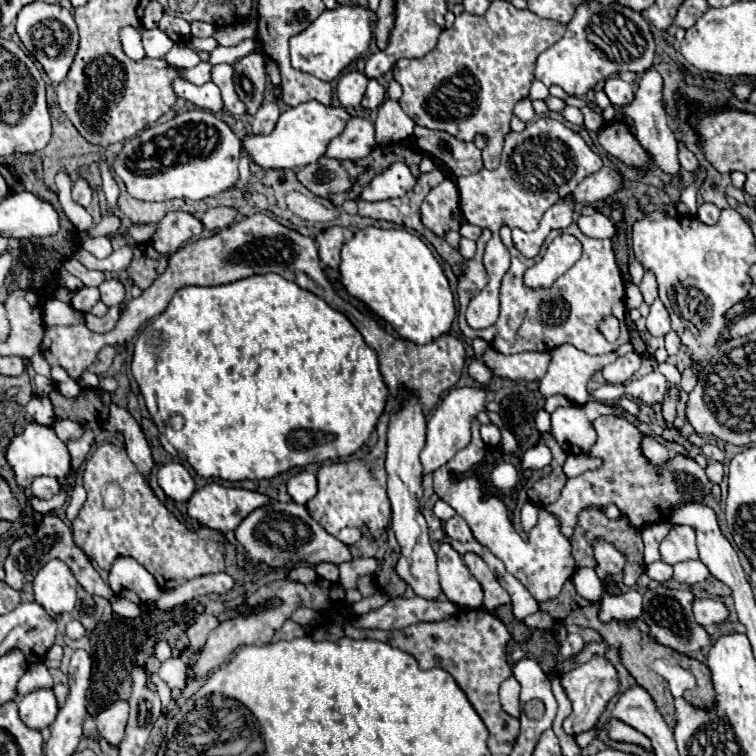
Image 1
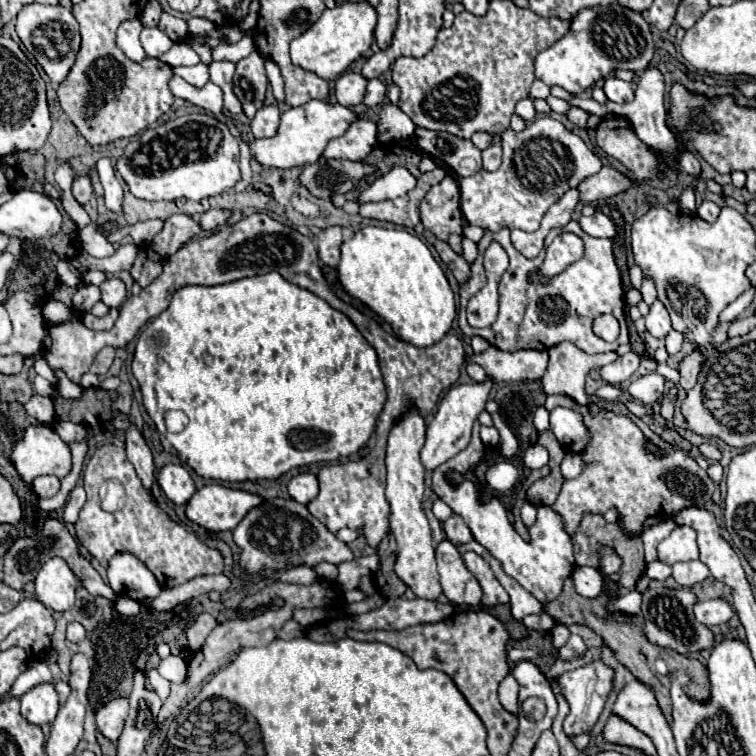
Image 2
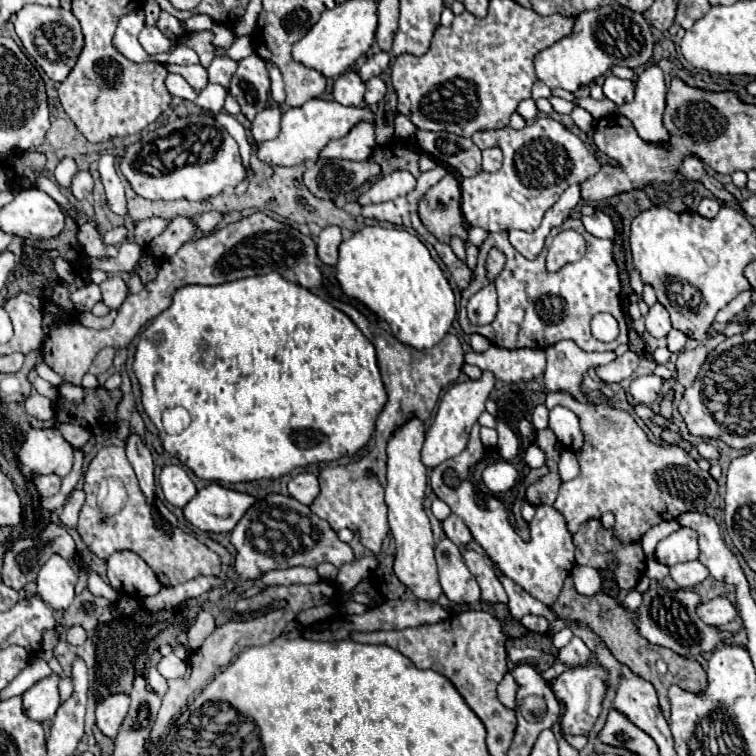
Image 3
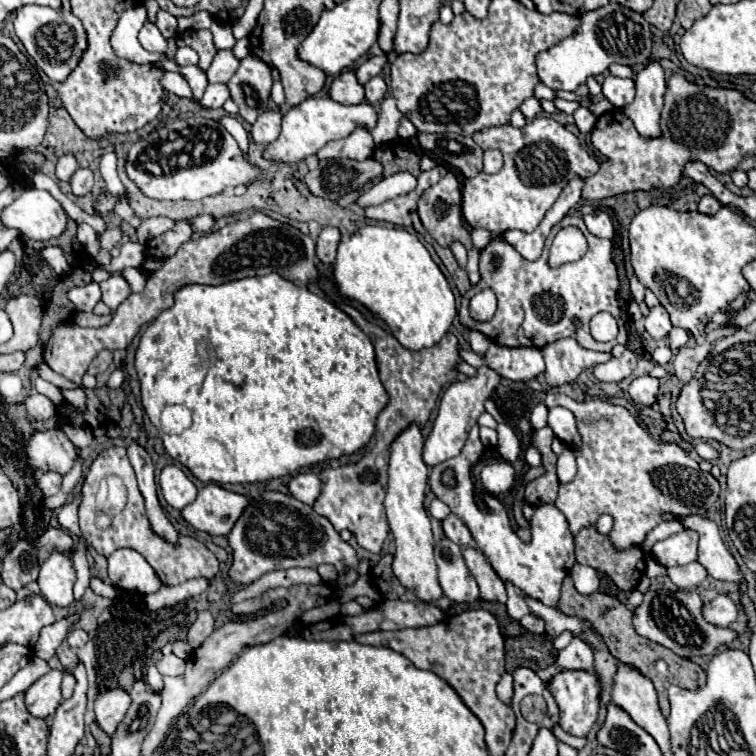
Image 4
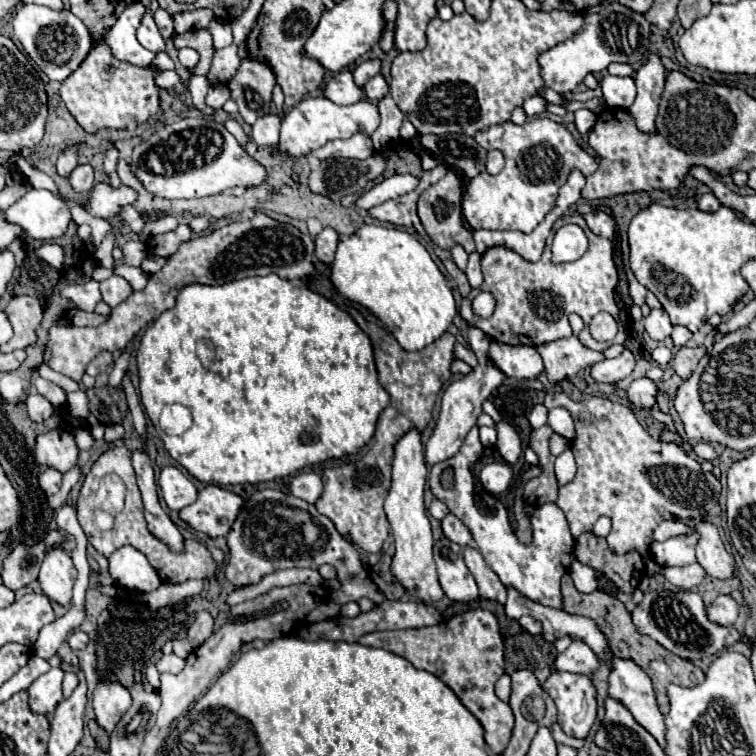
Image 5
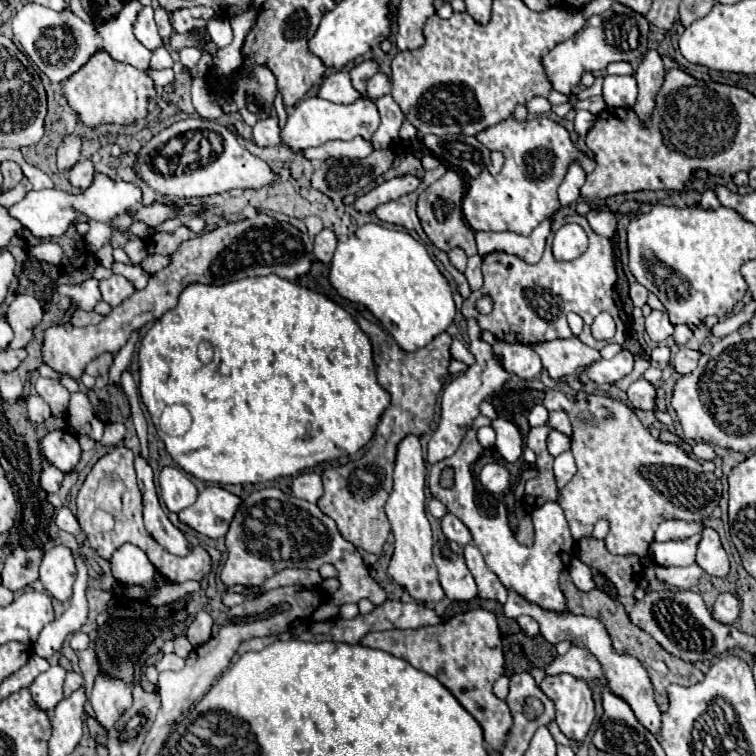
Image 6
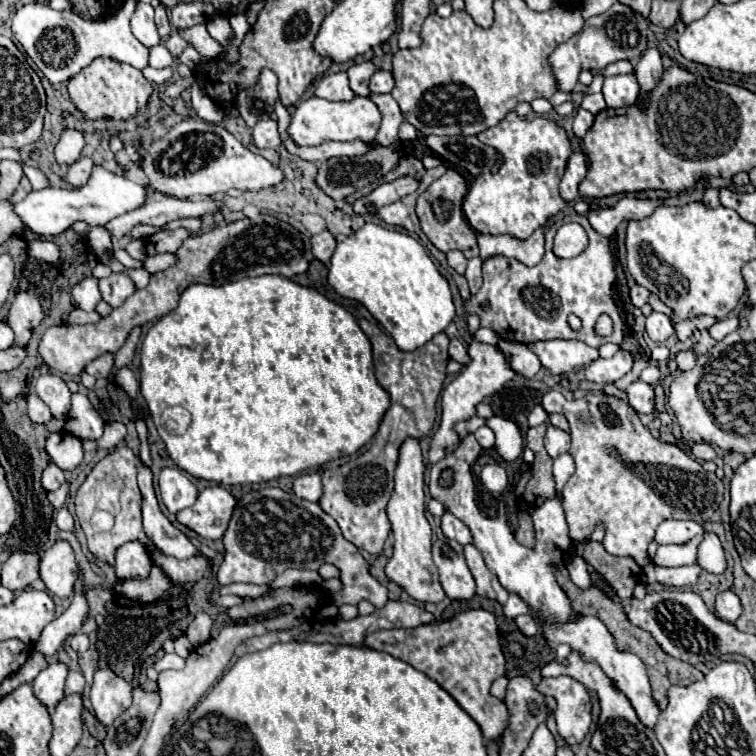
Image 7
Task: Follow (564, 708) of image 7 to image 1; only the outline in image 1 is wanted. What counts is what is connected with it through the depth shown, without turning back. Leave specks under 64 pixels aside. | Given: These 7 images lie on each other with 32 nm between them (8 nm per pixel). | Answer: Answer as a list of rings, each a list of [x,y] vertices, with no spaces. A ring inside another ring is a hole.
[[[594,656],[590,662],[582,664],[580,668],[576,668],[572,672],[564,672],[560,676],[560,682],[562,682],[562,688],[564,688],[566,696],[572,702],[572,714],[564,720],[564,732],[570,734],[570,736],[592,730],[596,726],[600,714],[604,712],[608,700],[618,692],[616,670],[610,662],[604,660],[604,656]]]

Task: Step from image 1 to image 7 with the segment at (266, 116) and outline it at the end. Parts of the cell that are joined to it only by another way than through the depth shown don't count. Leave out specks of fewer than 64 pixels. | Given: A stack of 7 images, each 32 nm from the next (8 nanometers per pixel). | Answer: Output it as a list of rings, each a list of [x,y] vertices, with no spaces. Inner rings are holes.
[[[260,120],[260,124],[254,126],[254,144],[258,148],[278,148],[280,136],[276,120]]]

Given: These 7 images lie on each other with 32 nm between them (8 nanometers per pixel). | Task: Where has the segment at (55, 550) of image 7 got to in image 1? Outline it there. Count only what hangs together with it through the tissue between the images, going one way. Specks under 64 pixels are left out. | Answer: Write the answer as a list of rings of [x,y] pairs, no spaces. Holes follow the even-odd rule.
[[[50,560],[34,578],[34,598],[50,614],[72,612],[76,604],[76,578],[62,560]]]

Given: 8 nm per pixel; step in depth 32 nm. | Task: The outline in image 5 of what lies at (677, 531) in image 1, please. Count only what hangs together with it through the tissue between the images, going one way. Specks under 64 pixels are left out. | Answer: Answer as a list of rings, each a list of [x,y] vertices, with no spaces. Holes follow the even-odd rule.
[[[688,534],[688,536],[676,536],[664,542],[652,542],[650,554],[660,566],[688,566],[696,562],[696,544],[700,536]]]

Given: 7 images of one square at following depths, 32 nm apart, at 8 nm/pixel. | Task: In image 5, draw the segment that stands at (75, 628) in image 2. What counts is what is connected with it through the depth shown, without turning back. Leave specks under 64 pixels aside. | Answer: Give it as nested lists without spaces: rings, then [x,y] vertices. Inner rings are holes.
[[[76,630],[76,632],[70,634],[68,644],[70,644],[70,648],[74,648],[74,650],[82,650],[82,648],[86,648],[86,644],[88,644],[88,634],[84,634],[82,630]]]

